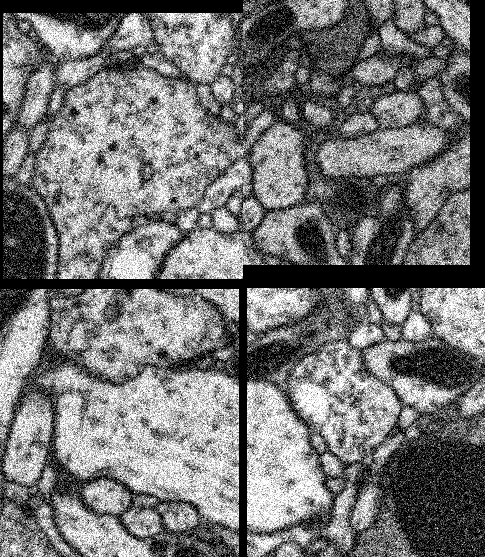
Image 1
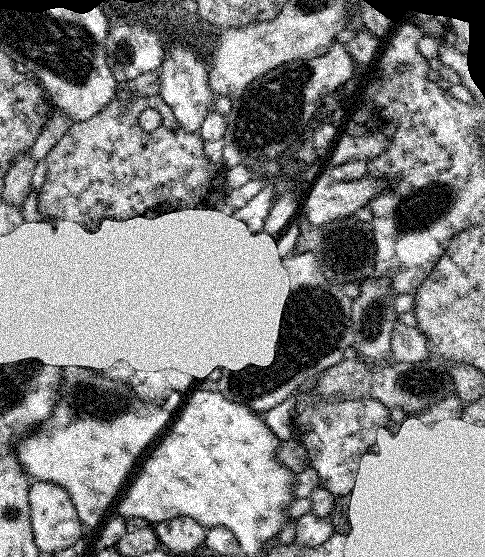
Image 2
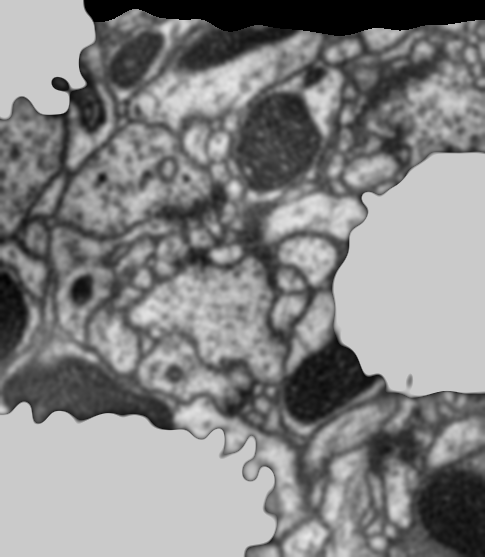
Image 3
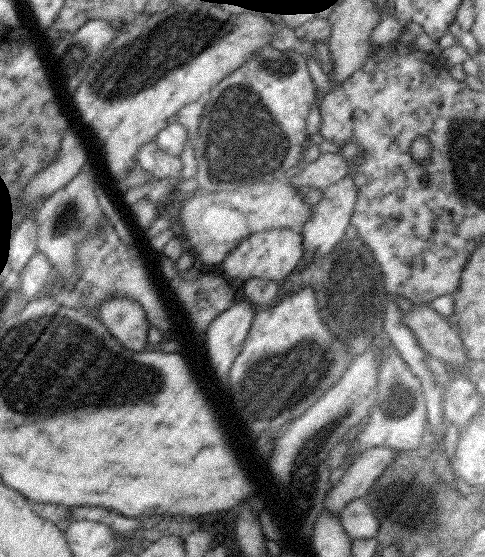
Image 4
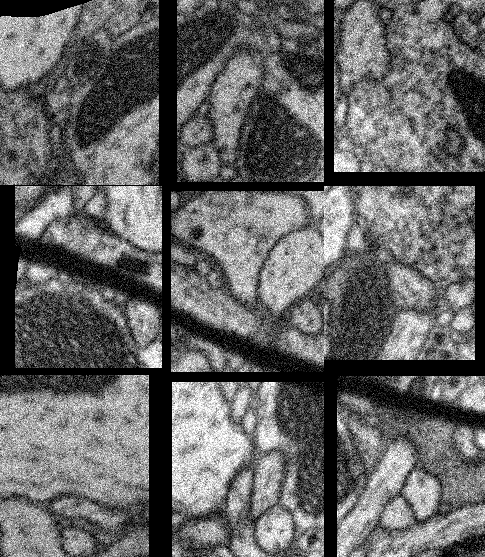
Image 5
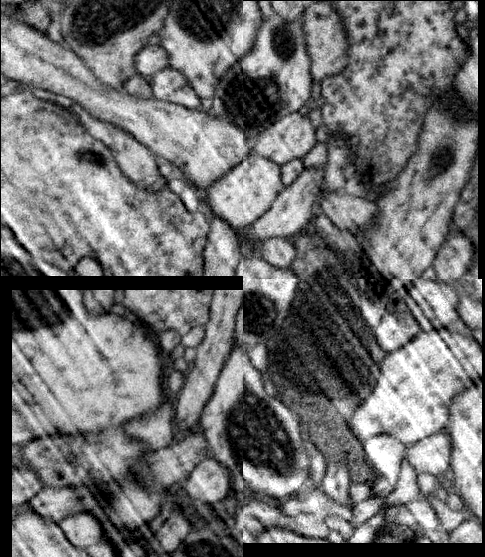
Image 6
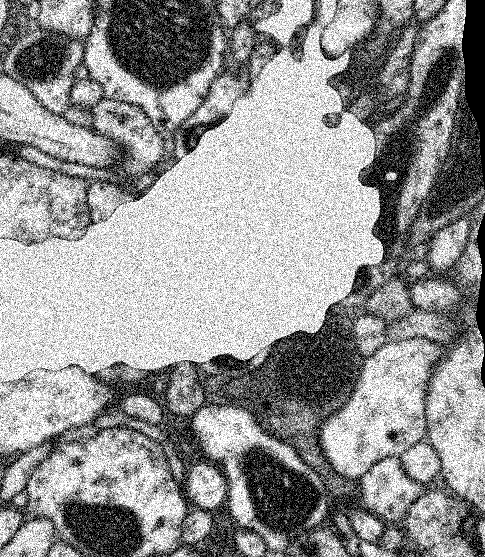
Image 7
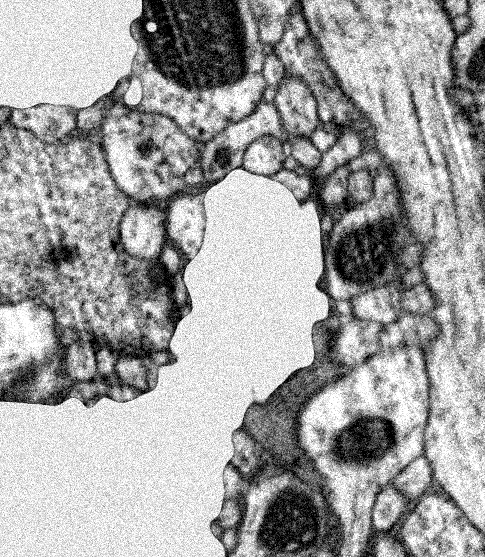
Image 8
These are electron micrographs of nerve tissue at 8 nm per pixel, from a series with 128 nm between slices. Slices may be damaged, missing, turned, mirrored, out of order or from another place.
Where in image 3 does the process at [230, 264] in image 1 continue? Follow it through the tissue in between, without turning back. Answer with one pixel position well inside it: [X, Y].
[226, 310]

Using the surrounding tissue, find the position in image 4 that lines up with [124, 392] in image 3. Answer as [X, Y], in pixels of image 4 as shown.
[141, 360]

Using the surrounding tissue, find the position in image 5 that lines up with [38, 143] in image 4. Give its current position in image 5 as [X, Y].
[19, 179]

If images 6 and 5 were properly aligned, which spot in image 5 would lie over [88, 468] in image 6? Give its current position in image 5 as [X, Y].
[125, 521]

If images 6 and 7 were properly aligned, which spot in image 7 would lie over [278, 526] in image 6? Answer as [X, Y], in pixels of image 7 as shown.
[295, 551]

